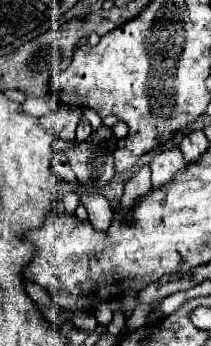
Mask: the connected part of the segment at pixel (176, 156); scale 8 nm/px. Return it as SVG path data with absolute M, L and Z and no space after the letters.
M166 149L154 155L150 169L152 169L152 187L160 187L164 183L168 183L170 179L174 179L174 175L178 171L182 171L186 165L184 157L180 155L180 149Z

